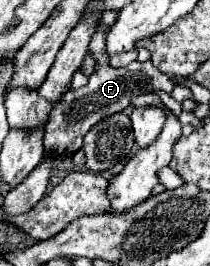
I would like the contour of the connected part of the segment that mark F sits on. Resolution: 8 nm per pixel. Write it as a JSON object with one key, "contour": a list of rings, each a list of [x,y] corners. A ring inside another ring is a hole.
{"contour":[[[132,62],[126,68],[110,68],[108,64],[100,66],[100,70],[96,74],[92,74],[88,78],[88,84],[80,90],[68,90],[62,98],[62,102],[58,102],[54,106],[54,110],[50,112],[50,122],[46,124],[46,134],[44,134],[44,150],[50,156],[62,156],[62,154],[74,154],[82,148],[82,138],[84,134],[102,118],[122,112],[130,100],[134,96],[140,94],[150,94],[152,90],[164,90],[164,92],[172,92],[174,82],[162,74],[160,70],[156,70],[152,66],[152,62]]]}

